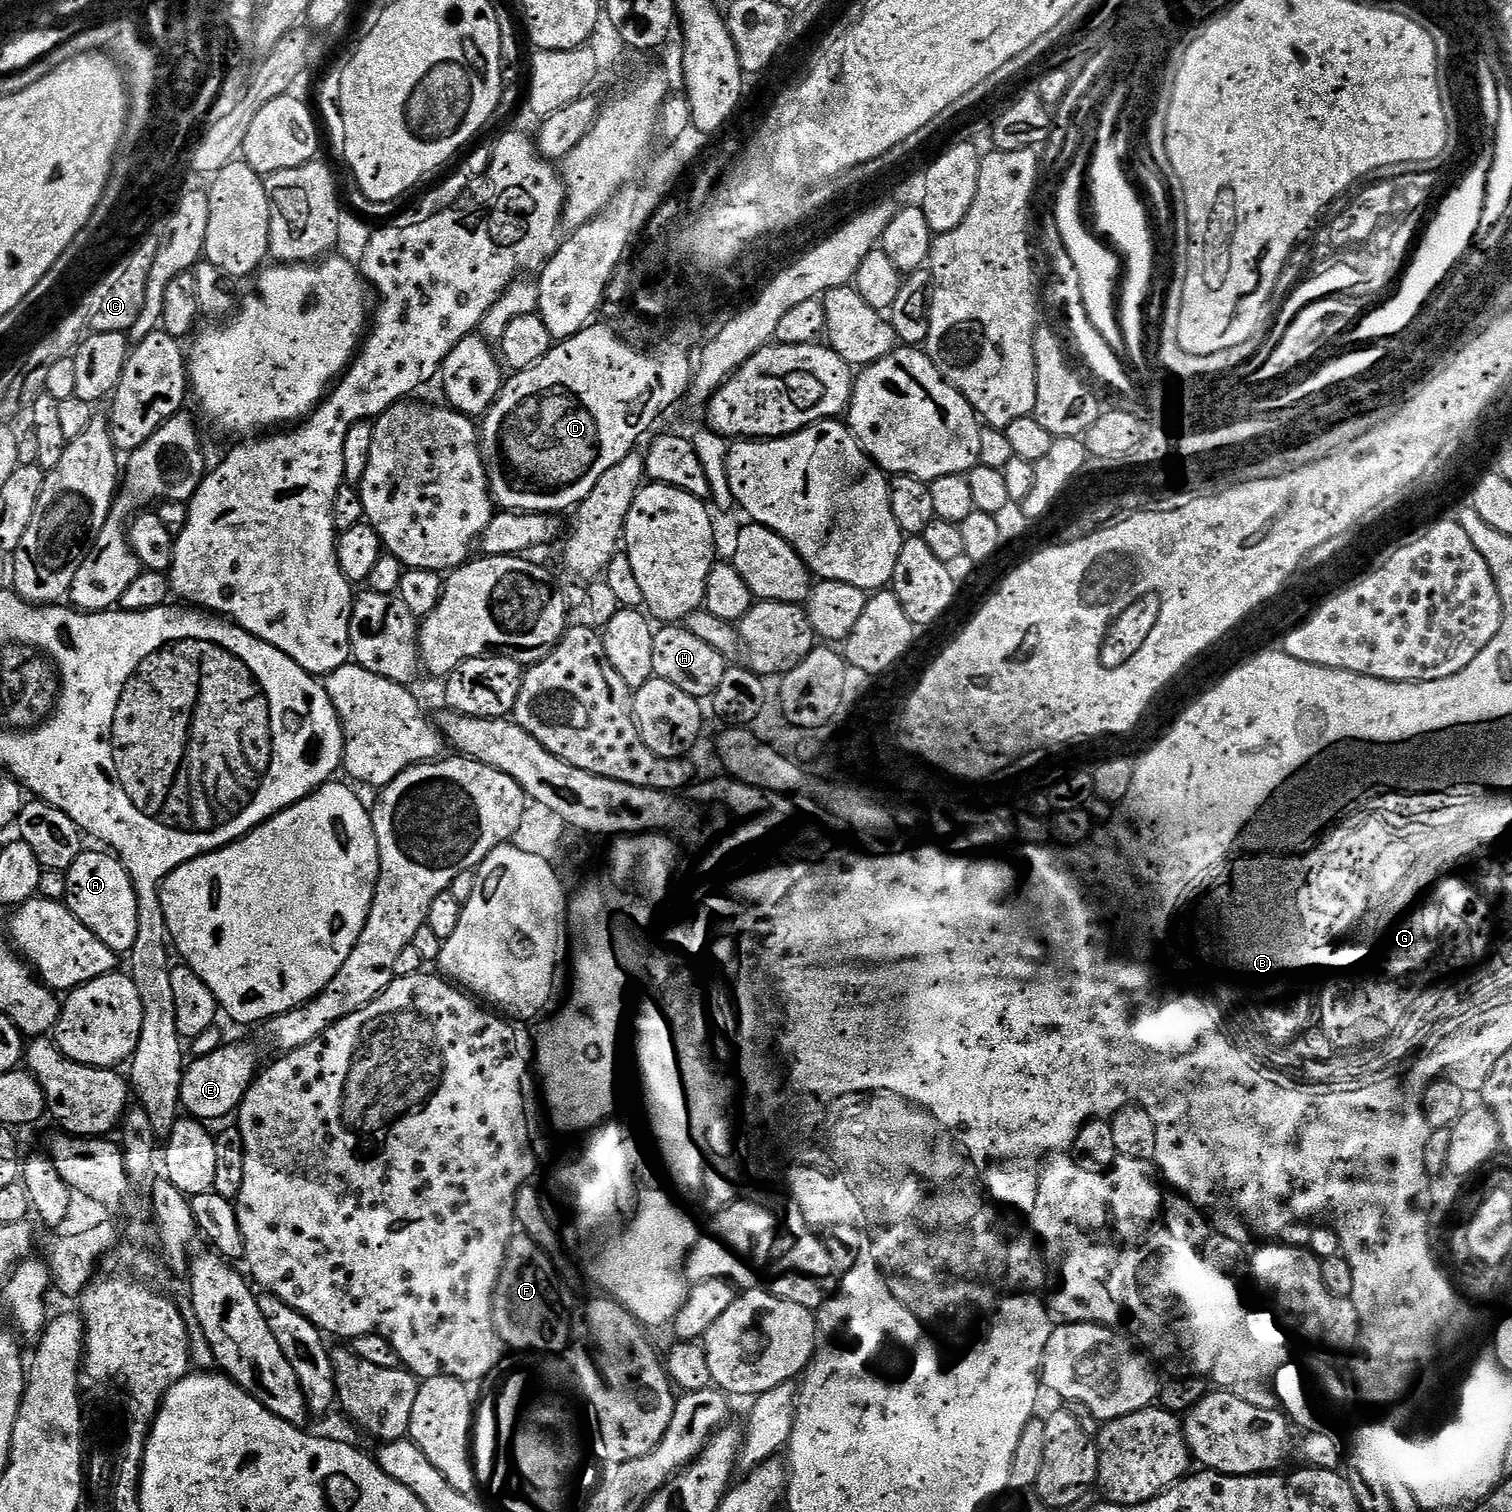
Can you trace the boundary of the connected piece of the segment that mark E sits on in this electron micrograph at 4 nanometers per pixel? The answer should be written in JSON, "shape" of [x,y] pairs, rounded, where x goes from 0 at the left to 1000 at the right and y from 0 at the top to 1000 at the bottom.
{"shape":[[[148,690],[122,706],[119,718],[119,732],[126,740],[133,742],[146,741],[153,735],[154,737],[170,711],[169,696],[165,691]]]}

